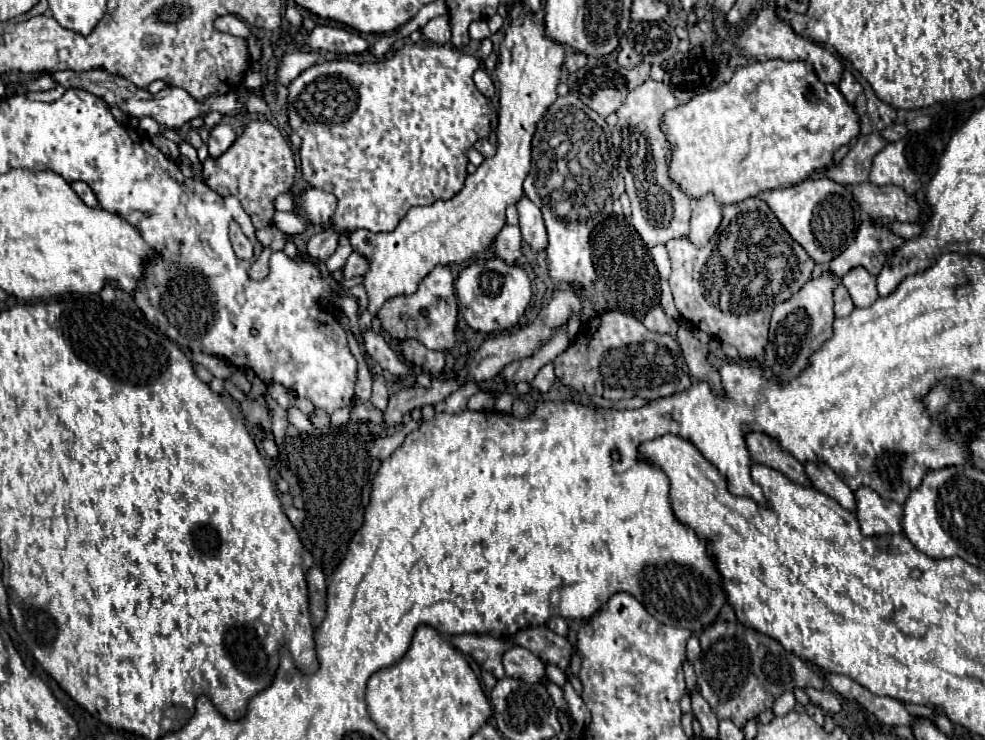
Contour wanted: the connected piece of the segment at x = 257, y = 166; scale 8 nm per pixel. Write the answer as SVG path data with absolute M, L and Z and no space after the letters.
M261 119L249 121L243 133L221 157L207 157L207 161L203 163L203 181L221 195L235 195L249 213L255 229L271 225L275 213L273 201L279 193L287 191L287 187L293 185L295 173L297 167L291 145L275 125Z

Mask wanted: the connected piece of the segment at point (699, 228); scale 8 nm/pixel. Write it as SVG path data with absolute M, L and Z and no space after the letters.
M709 193L693 203L689 241L695 247L705 247L709 243L709 239L715 235L719 223L721 223L721 207Z

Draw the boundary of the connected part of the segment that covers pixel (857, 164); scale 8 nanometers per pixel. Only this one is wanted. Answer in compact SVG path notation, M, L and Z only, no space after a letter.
M877 133L861 135L861 137L857 137L857 143L851 147L851 151L843 157L843 161L839 165L817 169L817 171L813 171L813 175L829 177L829 179L833 179L833 181L837 181L841 185L863 183L863 181L869 179L873 157L885 145L887 145L887 141L881 139Z

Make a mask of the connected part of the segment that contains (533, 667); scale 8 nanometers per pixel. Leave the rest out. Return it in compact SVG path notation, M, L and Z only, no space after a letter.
M511 647L503 653L503 667L507 677L523 679L529 683L541 683L545 681L545 665L543 661L527 651L525 647Z

